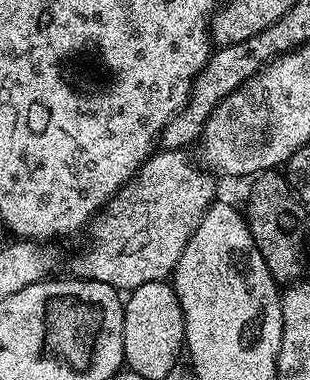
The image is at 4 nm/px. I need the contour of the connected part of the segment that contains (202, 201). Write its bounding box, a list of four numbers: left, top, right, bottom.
[73,150,215,293]

